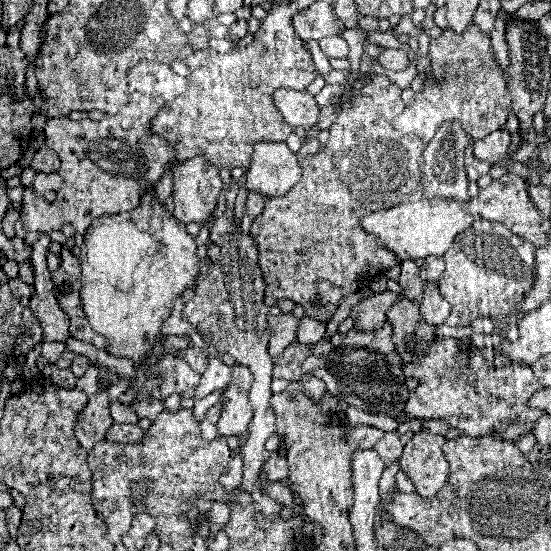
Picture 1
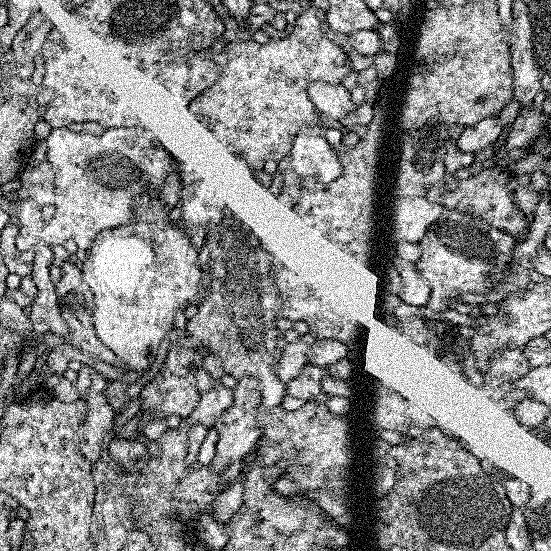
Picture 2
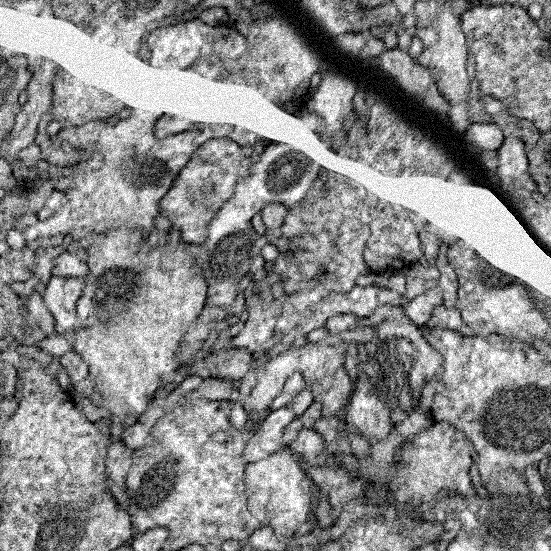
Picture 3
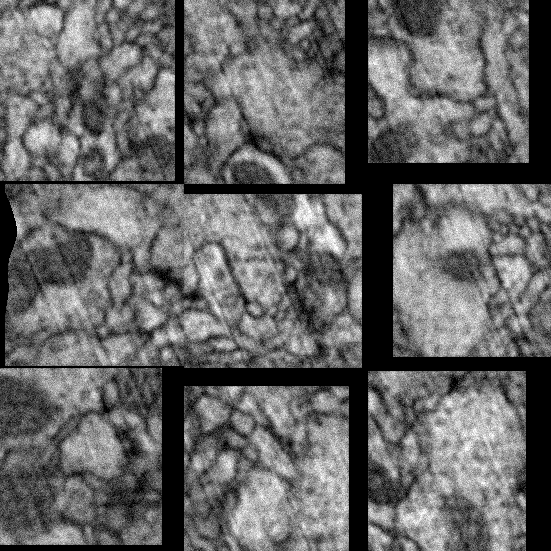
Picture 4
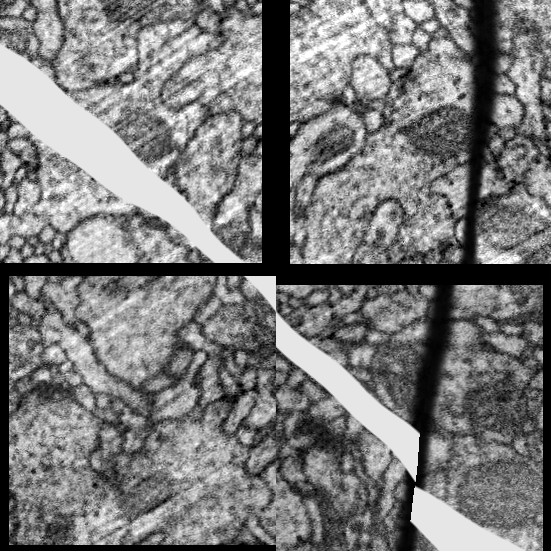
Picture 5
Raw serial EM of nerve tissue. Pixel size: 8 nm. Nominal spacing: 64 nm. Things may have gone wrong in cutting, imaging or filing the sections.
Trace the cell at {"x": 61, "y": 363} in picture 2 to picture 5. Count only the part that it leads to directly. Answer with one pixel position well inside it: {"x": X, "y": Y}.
{"x": 52, "y": 356}

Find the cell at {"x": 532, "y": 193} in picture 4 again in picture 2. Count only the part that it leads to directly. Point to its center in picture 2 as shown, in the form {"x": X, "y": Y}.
{"x": 44, "y": 194}

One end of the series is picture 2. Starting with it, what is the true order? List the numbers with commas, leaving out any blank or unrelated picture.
2, 1, 5, 4, 3

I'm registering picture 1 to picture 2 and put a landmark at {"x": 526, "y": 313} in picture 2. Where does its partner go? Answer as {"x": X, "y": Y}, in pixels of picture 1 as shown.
{"x": 536, "y": 329}

